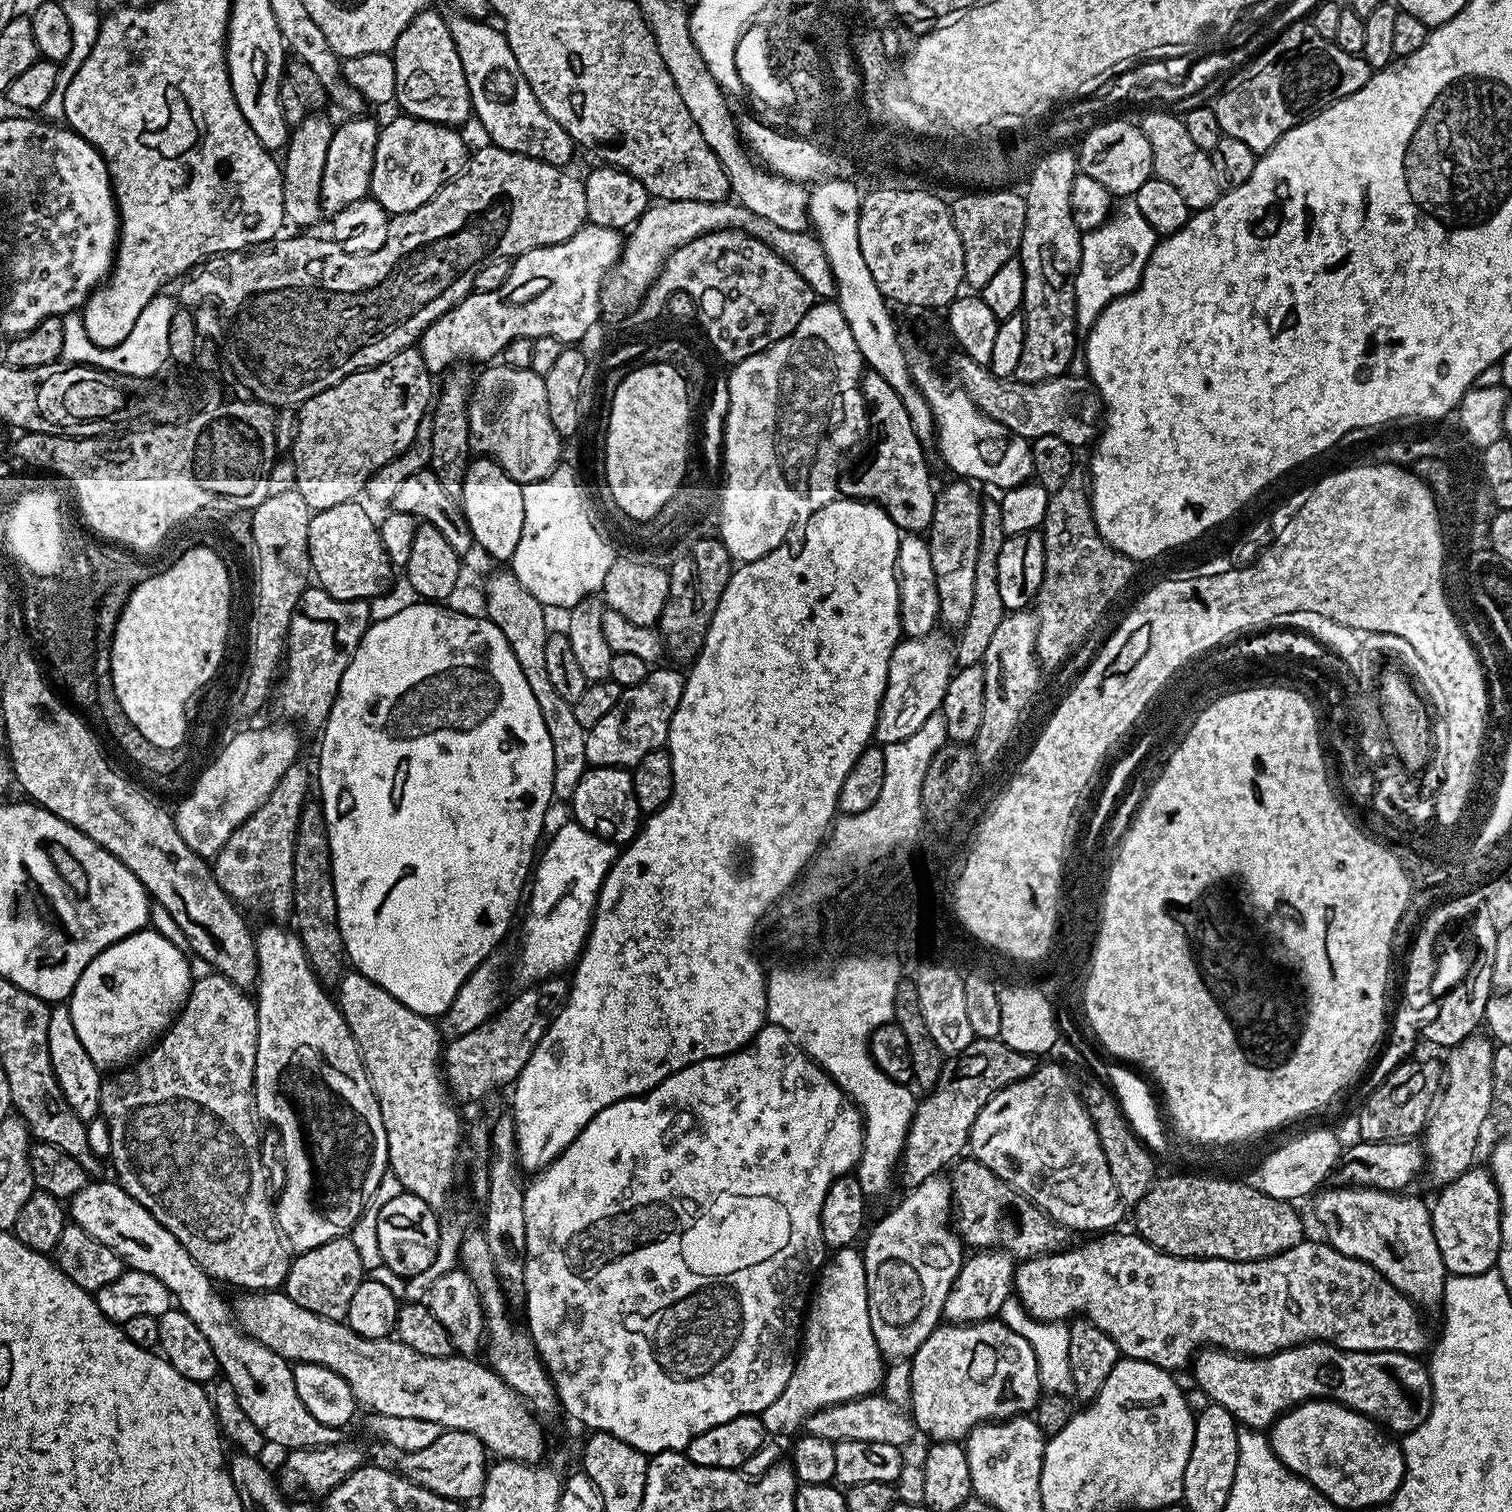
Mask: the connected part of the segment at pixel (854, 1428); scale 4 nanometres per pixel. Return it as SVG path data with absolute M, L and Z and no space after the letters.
M881 1394L859 1396L857 1400L847 1400L829 1408L818 1410L806 1421L809 1436L826 1438L833 1442L849 1440L850 1442L886 1442L890 1446L903 1449L904 1444L912 1440L914 1421L907 1411L904 1412L892 1400Z

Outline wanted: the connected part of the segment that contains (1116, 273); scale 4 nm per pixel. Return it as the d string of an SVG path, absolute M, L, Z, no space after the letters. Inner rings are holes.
M1135 202L1121 204L1124 205L1121 208L1119 205L1102 226L1080 237L1080 269L1077 274L1080 277L1080 296L1110 296L1117 300L1140 286L1144 267L1156 249L1158 237L1150 222L1138 214Z

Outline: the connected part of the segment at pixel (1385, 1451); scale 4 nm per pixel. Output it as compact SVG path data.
M1333 1399L1306 1400L1304 1403L1298 1404L1281 1414L1270 1429L1270 1443L1277 1460L1280 1460L1284 1467L1290 1469L1296 1476L1301 1476L1306 1482L1310 1482L1310 1486L1317 1488L1331 1504L1337 1504L1341 1510L1348 1510L1348 1508L1368 1508L1368 1510L1372 1510L1378 1504L1385 1504L1396 1493L1398 1486L1404 1481L1404 1450L1397 1441L1395 1444L1391 1438L1393 1439L1377 1421L1364 1416L1361 1412L1356 1412L1353 1408L1344 1407L1343 1404L1338 1404Z

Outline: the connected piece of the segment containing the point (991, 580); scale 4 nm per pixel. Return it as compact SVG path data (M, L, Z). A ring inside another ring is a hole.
M985 499L980 505L980 521L982 532L978 538L978 563L974 569L974 599L970 605L970 618L966 618L966 626L959 629L960 645L954 648L954 664L956 668L974 666L983 661L986 646L990 646L994 633L998 630L1006 610L1002 606L1002 597L998 591L998 554L1002 554L1002 546L1006 533L1002 526L1002 510L995 499Z

